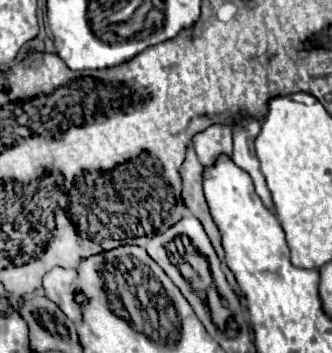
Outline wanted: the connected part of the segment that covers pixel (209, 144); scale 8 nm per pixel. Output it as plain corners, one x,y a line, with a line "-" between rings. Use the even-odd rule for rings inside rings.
211,126
193,138
197,158
205,168
213,166
219,156
233,156
233,132
227,126

